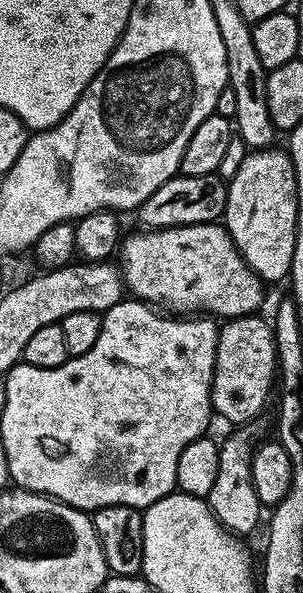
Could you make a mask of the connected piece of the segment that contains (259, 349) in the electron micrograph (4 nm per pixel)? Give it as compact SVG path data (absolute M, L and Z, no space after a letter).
M262 315L242 316L226 321L219 330L219 345L215 355L215 371L219 374L219 384L211 382L209 404L213 408L219 404L227 412L226 423L231 426L247 426L263 412L271 391L277 388L278 350L275 330L270 323L262 320Z

